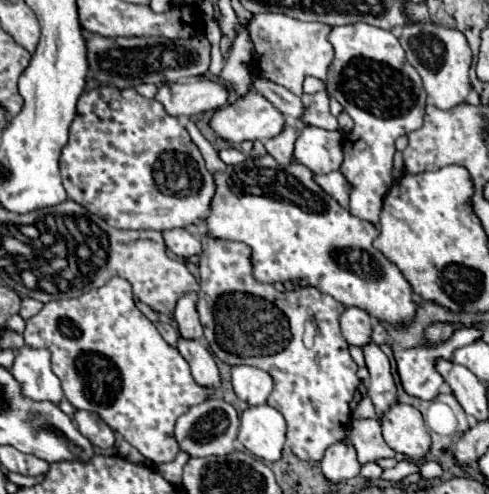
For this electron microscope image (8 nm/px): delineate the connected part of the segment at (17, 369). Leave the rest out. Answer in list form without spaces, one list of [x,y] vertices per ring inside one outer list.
[[[22,346],[10,372],[22,384],[22,394],[32,400],[52,400],[58,404],[64,398],[60,380],[50,368],[50,352],[46,348]]]

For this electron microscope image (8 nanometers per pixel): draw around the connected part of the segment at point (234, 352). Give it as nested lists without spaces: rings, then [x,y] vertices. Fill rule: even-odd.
[[[202,236],[202,248],[196,308],[210,350],[230,366],[250,364],[266,370],[274,378],[268,404],[286,420],[286,444],[300,460],[320,462],[324,450],[348,434],[350,400],[360,382],[356,376],[358,366],[340,332],[338,318],[344,312],[344,304],[318,292],[318,288],[302,286],[278,292],[272,284],[254,280],[250,248],[246,244]],[[306,320],[316,324],[316,338],[310,348],[302,342]]]

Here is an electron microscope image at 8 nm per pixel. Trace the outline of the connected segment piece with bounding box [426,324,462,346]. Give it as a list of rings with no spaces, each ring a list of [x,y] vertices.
[[[434,324],[434,326],[430,326],[428,330],[426,330],[426,338],[428,338],[428,342],[432,344],[432,346],[436,346],[436,344],[442,344],[444,340],[448,340],[450,336],[452,336],[452,332],[456,330],[456,328],[460,328],[462,324],[458,324],[458,326],[452,326],[452,324]]]

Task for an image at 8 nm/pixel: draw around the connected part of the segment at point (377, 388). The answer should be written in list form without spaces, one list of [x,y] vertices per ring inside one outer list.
[[[374,342],[366,344],[366,348],[362,350],[366,358],[366,368],[370,372],[368,396],[372,398],[378,416],[382,416],[392,404],[396,404],[396,384],[394,384],[390,360]]]

